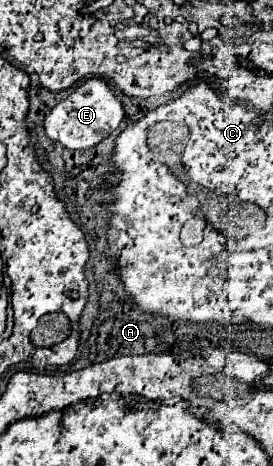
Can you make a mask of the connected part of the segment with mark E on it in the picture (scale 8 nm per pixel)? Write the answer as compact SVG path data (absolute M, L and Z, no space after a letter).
M89 79L45 117L45 133L49 139L61 143L67 149L91 149L109 137L119 127L123 117L125 109L111 87L103 79Z

